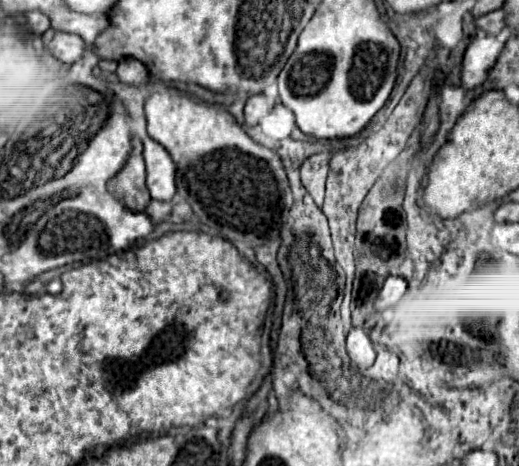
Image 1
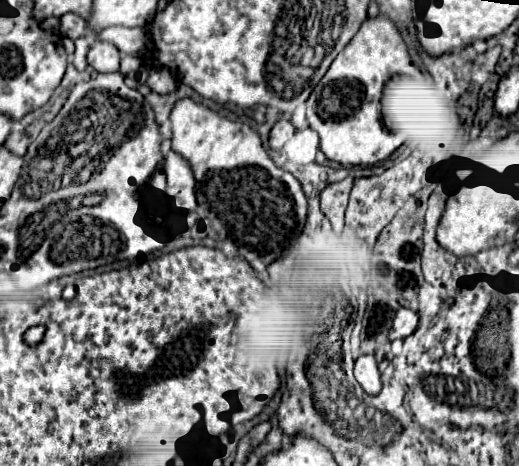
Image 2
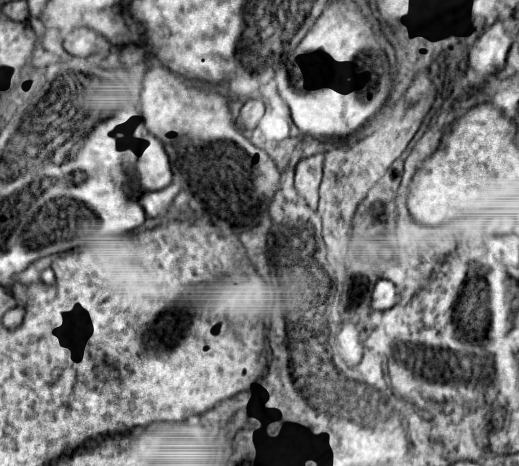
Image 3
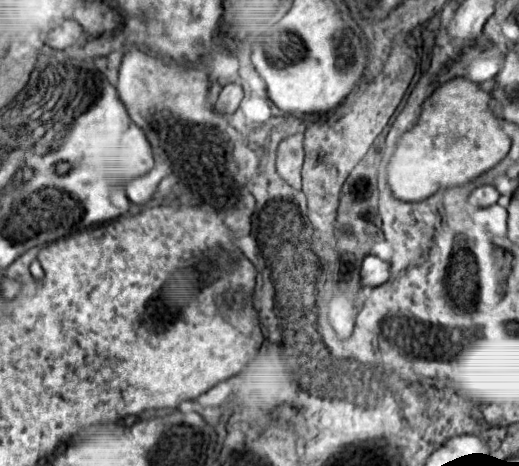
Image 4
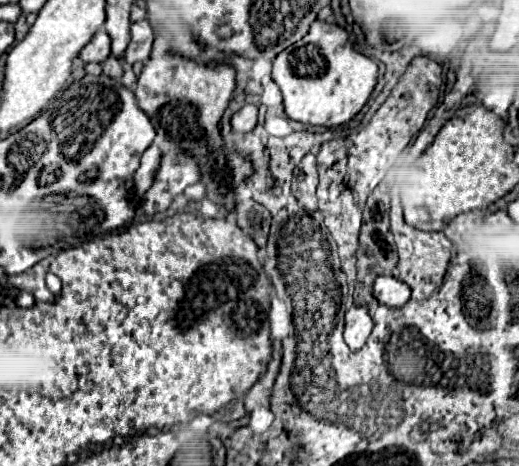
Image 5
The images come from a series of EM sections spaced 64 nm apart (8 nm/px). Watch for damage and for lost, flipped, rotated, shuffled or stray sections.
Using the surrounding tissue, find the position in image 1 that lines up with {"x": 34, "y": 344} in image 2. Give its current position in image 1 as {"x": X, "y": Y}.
{"x": 25, "y": 341}

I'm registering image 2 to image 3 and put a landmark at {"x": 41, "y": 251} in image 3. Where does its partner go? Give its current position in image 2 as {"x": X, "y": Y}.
{"x": 65, "y": 269}

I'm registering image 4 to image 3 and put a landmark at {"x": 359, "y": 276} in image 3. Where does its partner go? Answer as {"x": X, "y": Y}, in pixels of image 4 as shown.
{"x": 346, "y": 254}

